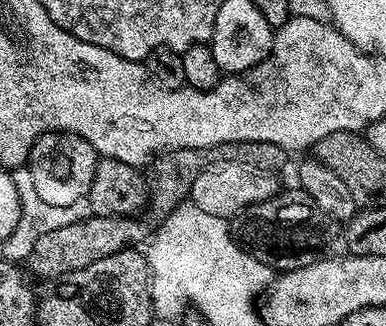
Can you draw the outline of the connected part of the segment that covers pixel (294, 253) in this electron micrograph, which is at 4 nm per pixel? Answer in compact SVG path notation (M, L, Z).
M280 190L265 202L245 206L236 216L230 217L229 227L236 244L257 262L269 266L276 273L292 272L322 260L333 260L347 252L343 237L344 225L329 218L301 190Z

